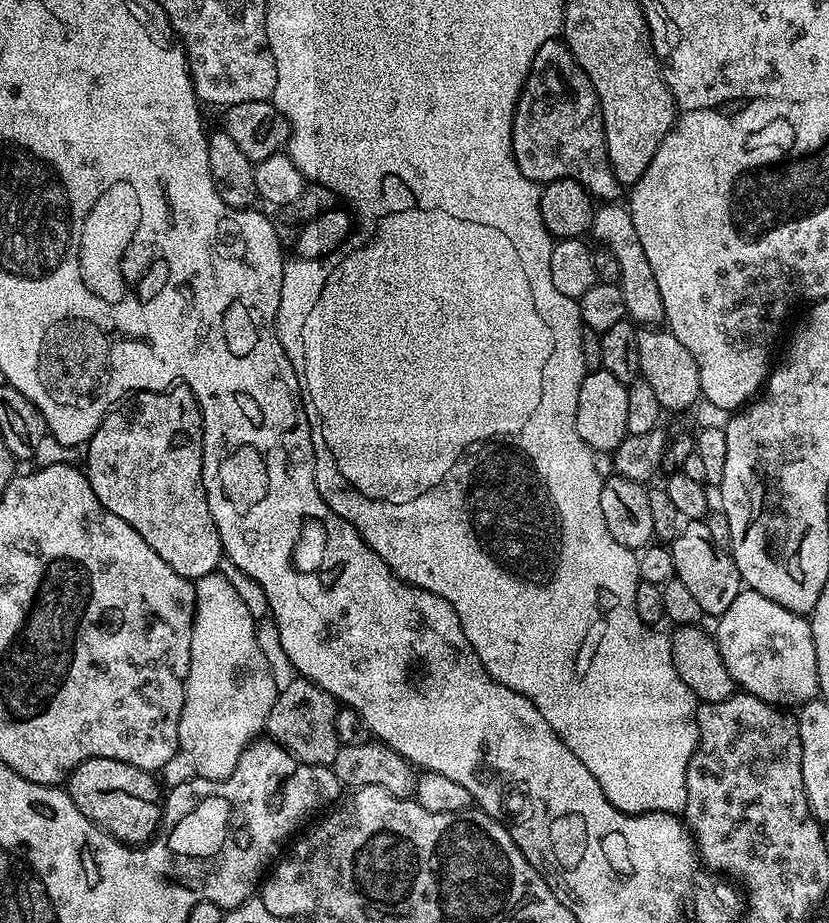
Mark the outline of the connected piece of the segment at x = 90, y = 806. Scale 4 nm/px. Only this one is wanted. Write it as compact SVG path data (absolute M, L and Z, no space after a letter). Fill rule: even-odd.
M90 758L68 775L66 791L90 822L97 824L103 832L109 832L121 844L146 844L160 826L161 785L153 773L133 764L118 762L114 758Z

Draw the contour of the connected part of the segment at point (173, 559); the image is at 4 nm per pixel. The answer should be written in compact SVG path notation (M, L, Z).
M173 386L162 392L129 395L105 414L98 430L89 438L86 451L86 475L94 494L98 494L98 502L102 502L106 510L118 514L122 522L130 522L130 526L150 542L150 550L154 550L162 562L193 582L221 567L224 547L202 482L204 428L200 404L190 389Z

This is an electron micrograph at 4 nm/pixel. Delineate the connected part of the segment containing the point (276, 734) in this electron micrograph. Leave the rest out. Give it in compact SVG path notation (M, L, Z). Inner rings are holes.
M298 678L290 686L279 689L274 706L270 709L266 732L276 743L281 744L297 762L302 764L323 764L331 766L341 748L336 733L336 709L338 702L329 692L324 692L313 680Z

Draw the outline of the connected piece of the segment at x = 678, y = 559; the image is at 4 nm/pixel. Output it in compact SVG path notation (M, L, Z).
M689 522L680 537L671 541L670 547L676 579L690 589L690 594L694 594L705 617L718 618L723 612L730 610L730 602L734 602L734 598L738 598L742 590L740 571L736 569L731 551L722 550L714 542L710 527L705 522Z

